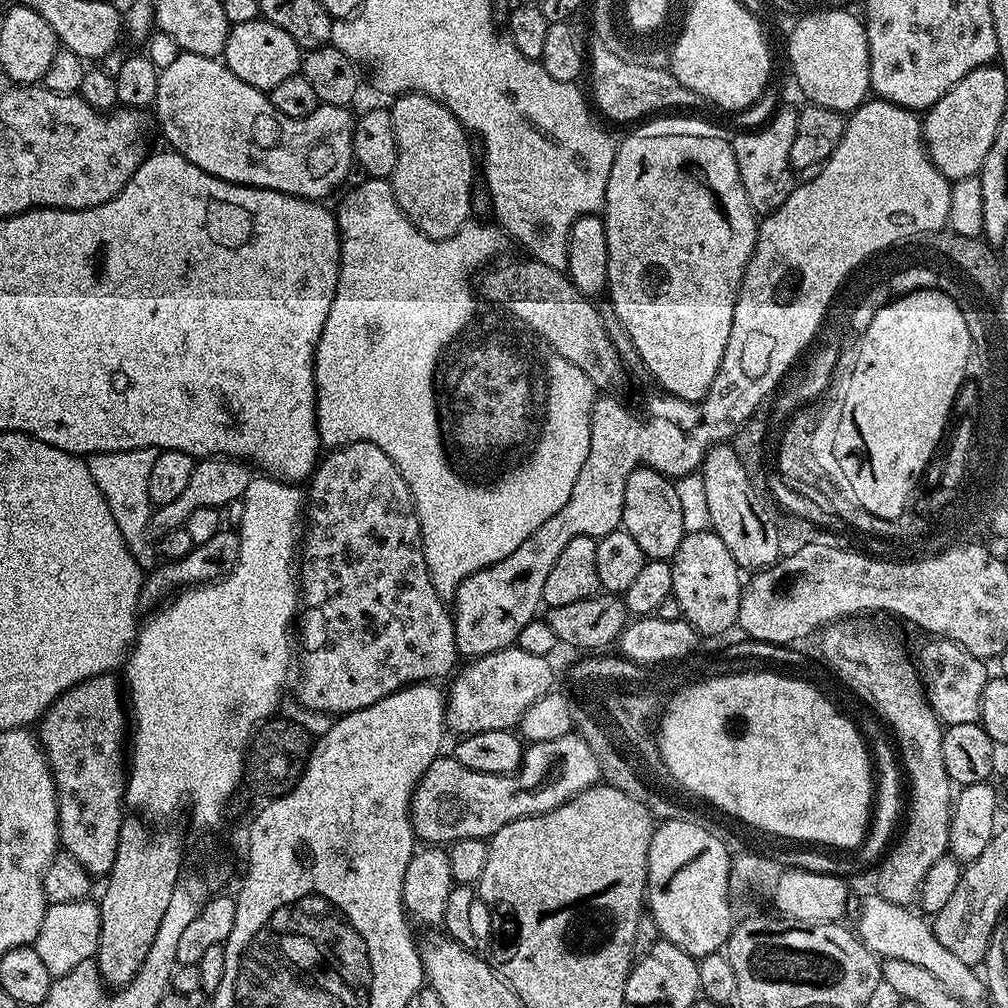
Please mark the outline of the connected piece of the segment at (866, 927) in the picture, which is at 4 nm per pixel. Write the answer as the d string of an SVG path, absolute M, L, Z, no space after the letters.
M865 896L859 903L860 913L856 916L854 931L875 956L884 960L900 958L902 962L922 966L922 970L934 974L934 978L938 978L938 982L942 982L942 986L946 986L954 998L970 1006L976 1006L980 999L985 999L986 989L981 973L973 965L962 962L958 954L946 950L946 946L942 946L942 942L938 942L932 933L931 923L927 919L924 921L925 917L919 911L902 904L886 902L886 898L878 896Z

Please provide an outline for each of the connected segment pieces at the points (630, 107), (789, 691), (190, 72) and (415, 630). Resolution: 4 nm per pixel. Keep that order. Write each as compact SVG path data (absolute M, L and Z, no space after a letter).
M596 42L596 61L588 64L588 70L596 70L588 72L596 74L596 85L590 88L590 94L594 96L601 112L616 122L632 122L672 108L696 108L703 105L701 96L686 90L667 69L654 72L646 70L646 67L642 67L642 70L630 68L624 62L618 62L610 52L606 52L600 42Z
M740 672L737 676L709 675L701 689L686 690L684 696L677 698L676 704L668 711L672 717L667 729L662 730L662 745L670 767L676 776L682 777L679 787L696 788L700 796L705 796L712 804L720 804L724 812L761 828L764 832L773 832L776 836L785 836L788 840L809 840L812 844L829 844L832 850L859 849L868 832L869 817L873 808L874 777L868 772L866 753L860 748L855 723L844 721L844 712L836 709L818 689L804 680L791 680L788 676L779 676L776 672Z
M183 52L159 73L158 94L152 110L156 112L167 145L212 177L252 188L276 189L307 200L325 199L324 196L347 181L349 170L354 166L352 152L356 121L348 108L321 104L313 114L290 118L274 106L263 89L243 82L217 57Z
M354 442L345 448L329 451L317 463L316 471L310 477L306 488L306 527L302 532L302 547L298 552L298 584L302 589L302 604L308 609L298 616L298 672L300 681L296 684L296 696L303 707L310 711L320 711L331 714L343 714L362 710L366 706L374 706L382 698L407 688L410 684L439 681L439 676L451 673L457 667L458 653L456 651L456 626L453 613L446 605L445 597L437 594L430 582L424 547L420 541L420 523L416 517L416 507L412 501L412 490L402 478L394 460L378 446L370 442Z

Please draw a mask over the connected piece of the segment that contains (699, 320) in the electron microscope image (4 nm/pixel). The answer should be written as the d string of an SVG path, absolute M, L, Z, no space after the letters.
M672 132L669 136L628 136L624 141L616 144L616 157L614 158L614 166L610 166L610 178L606 182L606 198L604 199L604 207L602 209L602 219L605 226L606 250L609 254L608 268L608 285L606 296L612 302L614 313L618 314L618 320L621 326L625 328L629 334L631 341L637 348L638 354L642 356L642 362L648 367L649 374L653 381L661 384L663 391L669 396L677 396L679 400L690 400L699 402L710 390L710 386L714 382L714 374L718 374L720 363L722 362L722 354L726 350L726 342L730 342L730 326L734 322L734 306L736 305L736 296L740 292L742 286L742 278L746 274L746 266L752 257L752 251L756 245L756 229L758 227L757 213L752 211L750 202L746 198L746 190L740 181L738 174L738 162L734 158L734 150L731 143L727 139L723 140L720 136L691 136L688 132Z

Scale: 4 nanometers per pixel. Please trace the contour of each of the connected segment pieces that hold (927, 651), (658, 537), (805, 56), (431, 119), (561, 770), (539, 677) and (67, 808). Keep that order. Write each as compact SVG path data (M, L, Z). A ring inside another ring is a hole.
M932 638L929 641L920 652L920 660L918 659L918 675L928 705L940 719L941 725L977 723L980 719L982 690L990 679L990 671L988 672L987 666L984 665L987 663L952 640Z
M647 466L635 468L630 478L626 478L626 494L620 522L623 531L628 532L630 538L634 538L634 542L638 542L642 554L647 559L671 561L686 535L675 483L653 468Z
M813 12L807 13L804 24L796 27L796 36L792 36L789 62L796 63L796 69L790 73L796 80L803 98L809 104L826 106L841 114L851 114L869 99L870 62L868 61L868 35L863 19L852 12Z
M406 92L395 97L396 100L390 104L392 113L392 133L396 135L396 145L398 146L398 162L395 170L392 171L390 183L394 190L394 198L398 202L398 206L404 211L404 217L411 222L419 232L426 233L431 240L445 240L450 238L464 224L469 223L470 213L472 212L472 189L474 181L472 181L472 144L469 133L466 131L459 118L454 115L445 104L439 104L432 96L424 96L421 92Z
M569 734L562 738L554 738L550 742L538 742L537 744L529 743L527 747L523 749L519 768L517 768L516 771L509 772L507 774L470 770L466 766L462 766L462 762L458 762L455 755L448 754L447 756L447 754L441 754L437 756L436 761L433 762L431 766L424 770L424 777L420 779L418 786L414 790L414 794L412 795L412 831L415 832L417 837L419 837L419 839L428 846L451 846L455 844L457 840L487 841L495 834L495 832L502 830L502 826L506 826L518 818L546 814L550 810L554 810L558 806L562 806L568 800L572 800L580 792L584 792L588 788L594 787L595 784L601 783L601 780L601 767L598 762L598 758L595 757L594 752L590 750L590 746L586 744L579 734Z
M515 646L499 648L485 656L475 657L455 673L456 681L446 692L446 724L461 737L486 730L512 730L520 720L553 687L549 657L526 654Z
M112 674L95 676L66 690L44 711L38 724L38 739L44 757L52 767L52 777L56 779L56 797L60 800L60 843L63 851L82 862L93 878L107 877L108 871L114 866L118 834L126 819L126 700L122 695L121 681L119 684L116 678Z

